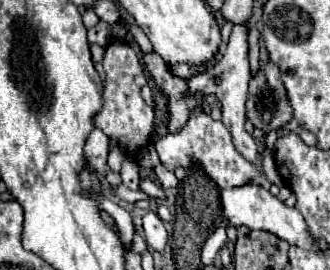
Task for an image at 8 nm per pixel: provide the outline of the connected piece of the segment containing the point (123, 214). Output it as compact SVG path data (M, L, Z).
M103 194L97 195L96 198L101 209L104 209L114 219L122 236L122 241L126 247L129 247L133 243L135 234L130 214Z

